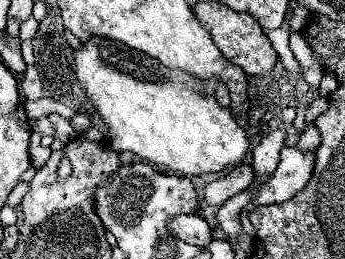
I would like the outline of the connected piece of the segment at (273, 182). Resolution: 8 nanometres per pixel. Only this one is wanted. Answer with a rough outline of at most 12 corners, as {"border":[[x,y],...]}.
{"border":[[285,146],[255,204],[281,204],[301,192],[315,154]]}

